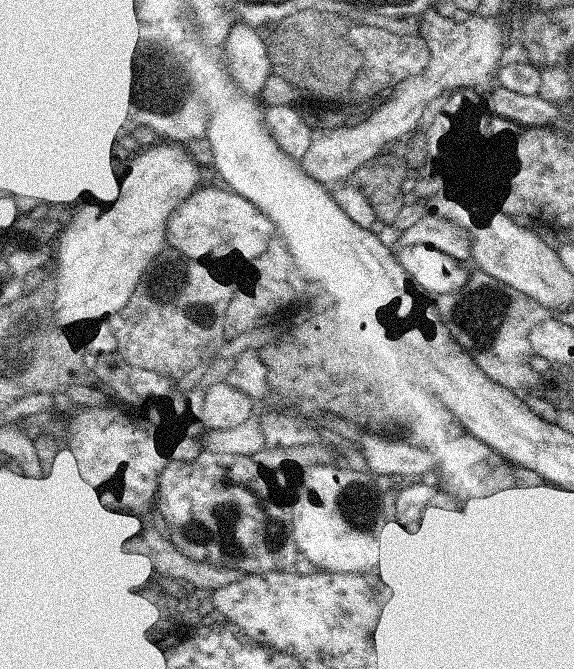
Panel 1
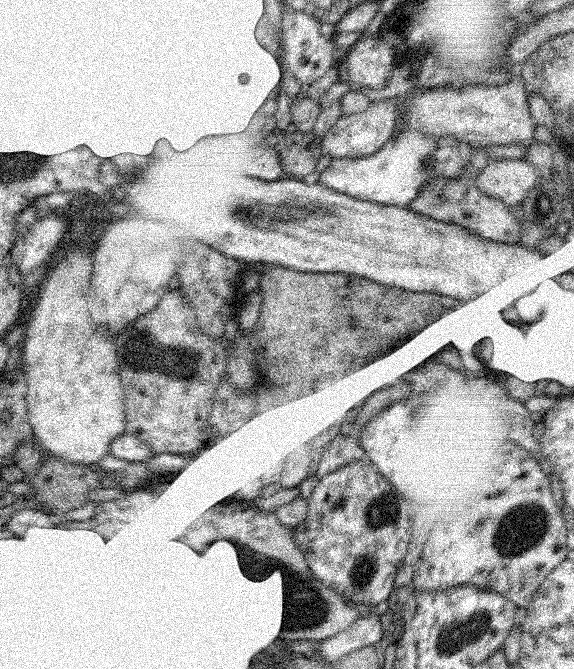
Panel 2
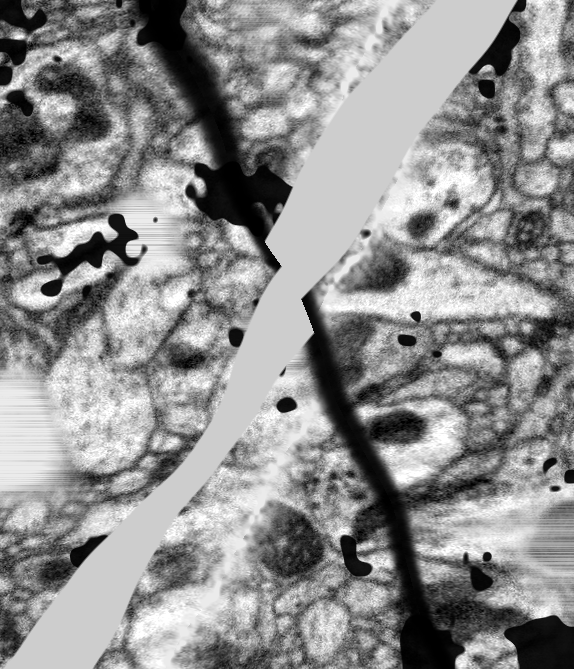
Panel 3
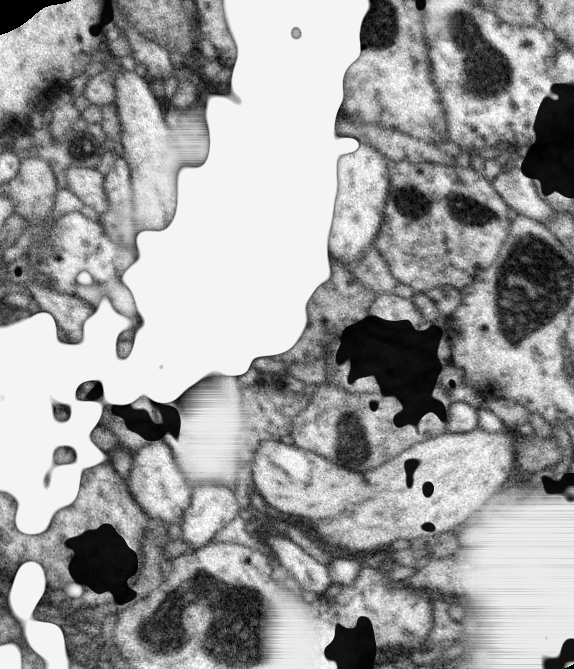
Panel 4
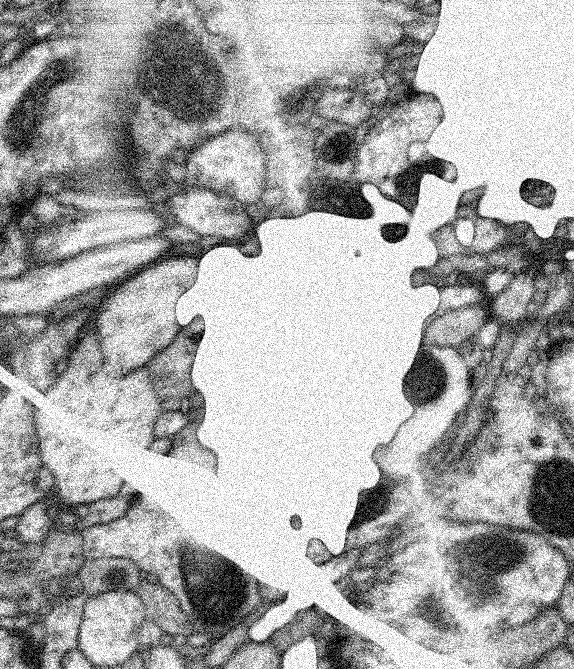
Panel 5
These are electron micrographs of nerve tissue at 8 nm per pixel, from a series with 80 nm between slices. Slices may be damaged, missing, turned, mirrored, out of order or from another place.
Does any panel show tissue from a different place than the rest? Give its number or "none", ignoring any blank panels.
none

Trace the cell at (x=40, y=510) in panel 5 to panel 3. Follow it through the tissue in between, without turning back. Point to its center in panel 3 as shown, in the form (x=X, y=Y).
(x=28, y=517)

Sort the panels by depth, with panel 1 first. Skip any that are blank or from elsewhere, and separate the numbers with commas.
1, 2, 4, 3, 5

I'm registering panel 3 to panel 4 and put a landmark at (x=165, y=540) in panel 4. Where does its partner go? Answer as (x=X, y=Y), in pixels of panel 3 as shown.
(x=160, y=118)

